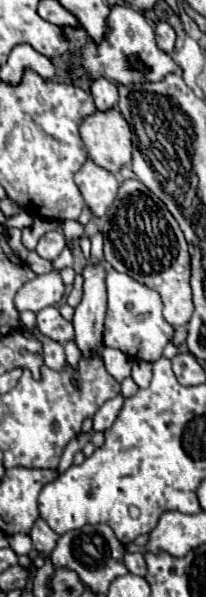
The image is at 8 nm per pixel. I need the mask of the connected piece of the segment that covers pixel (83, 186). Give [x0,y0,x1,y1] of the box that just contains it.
[75,159,119,217]

